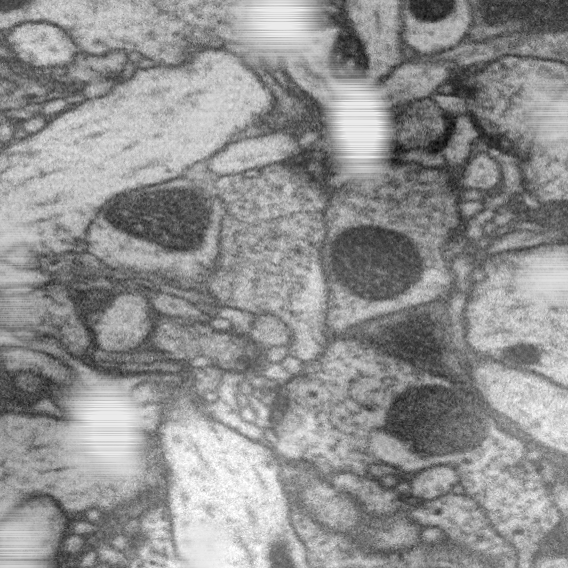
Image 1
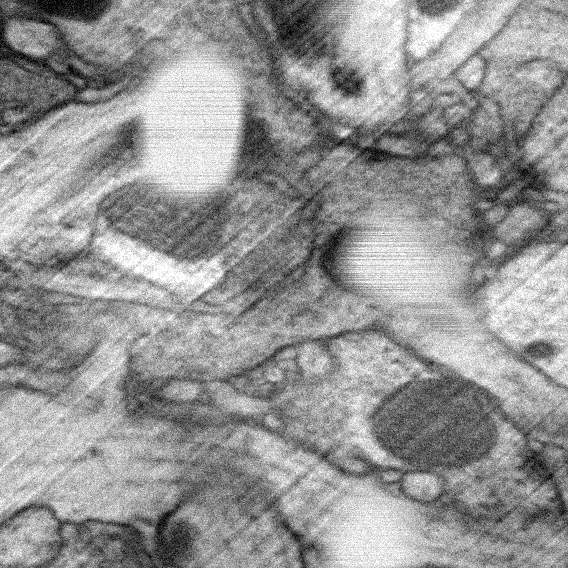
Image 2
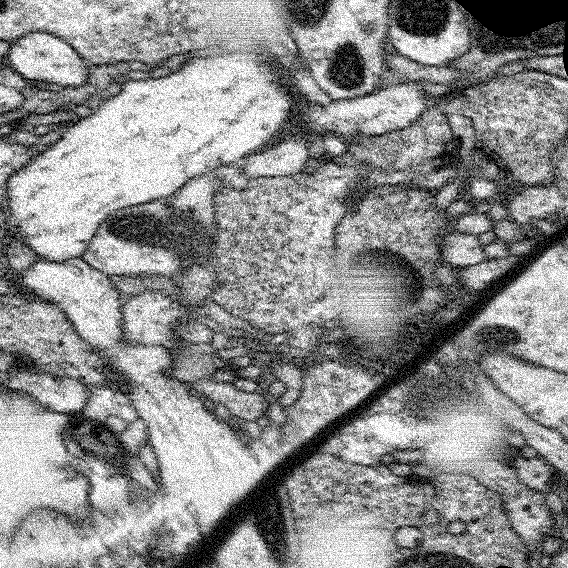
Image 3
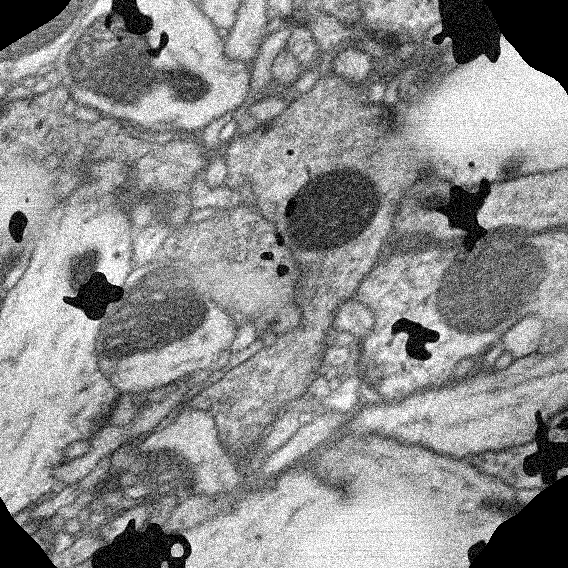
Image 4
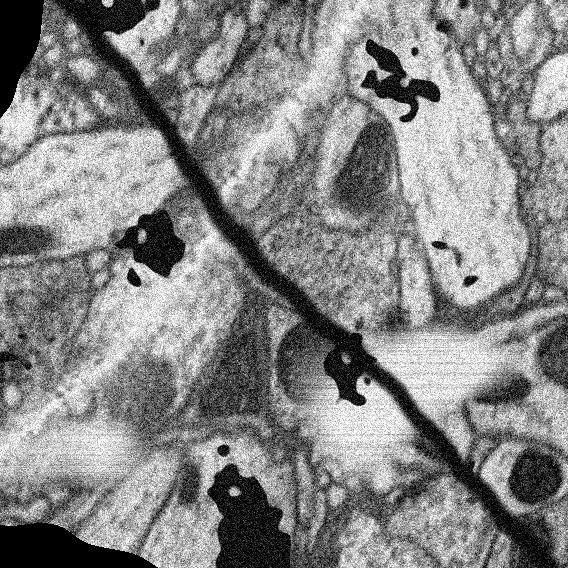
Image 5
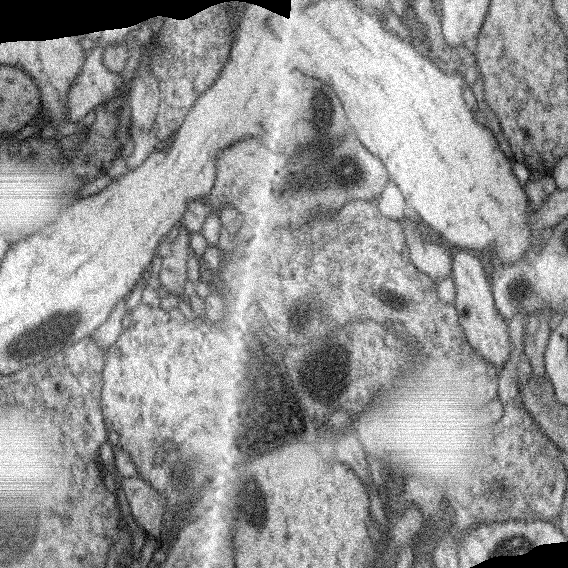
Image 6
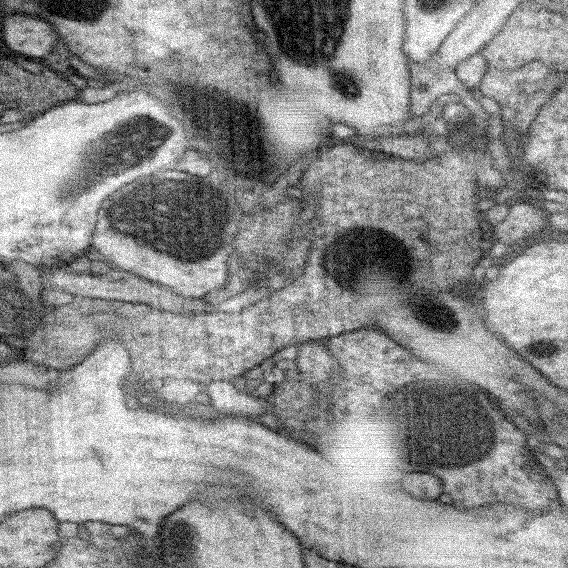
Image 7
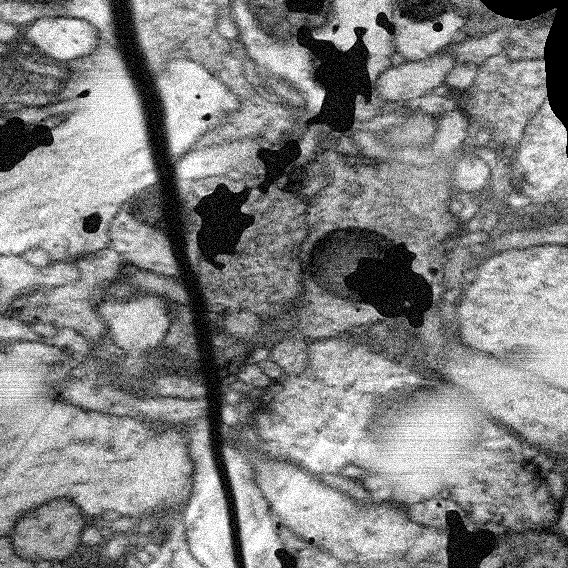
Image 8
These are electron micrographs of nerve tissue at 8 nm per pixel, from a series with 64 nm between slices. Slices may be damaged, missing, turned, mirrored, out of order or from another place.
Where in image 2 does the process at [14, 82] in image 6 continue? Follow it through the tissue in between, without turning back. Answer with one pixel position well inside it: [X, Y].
[31, 539]

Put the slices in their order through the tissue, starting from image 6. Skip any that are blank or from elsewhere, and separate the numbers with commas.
6, 3, 5, 1, 8, 4, 2, 7

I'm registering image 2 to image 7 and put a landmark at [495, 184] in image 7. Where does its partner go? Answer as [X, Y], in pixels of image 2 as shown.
[495, 184]

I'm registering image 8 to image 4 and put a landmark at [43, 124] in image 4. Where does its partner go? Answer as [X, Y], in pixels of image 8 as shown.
[185, 9]

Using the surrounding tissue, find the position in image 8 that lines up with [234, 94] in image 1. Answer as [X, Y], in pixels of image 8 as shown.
[205, 100]

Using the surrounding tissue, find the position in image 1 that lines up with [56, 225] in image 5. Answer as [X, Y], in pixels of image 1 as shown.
[261, 519]

